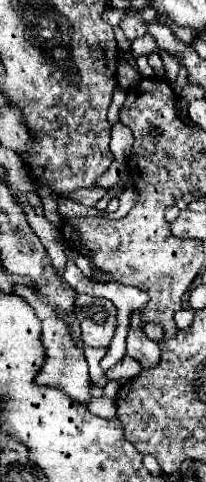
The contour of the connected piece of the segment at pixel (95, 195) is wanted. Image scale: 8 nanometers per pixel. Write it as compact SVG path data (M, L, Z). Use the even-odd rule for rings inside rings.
M89 187L89 189L79 189L79 191L73 191L71 195L67 195L69 199L85 205L85 207L93 207L101 197L105 195L103 189L97 189L97 187Z

